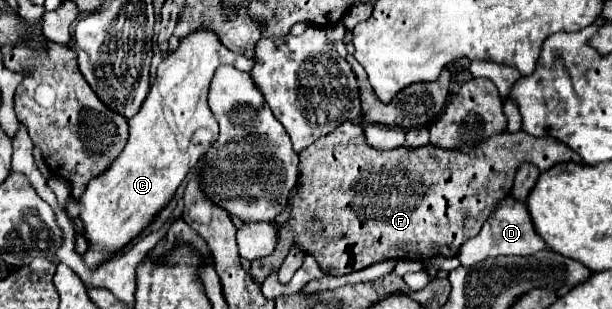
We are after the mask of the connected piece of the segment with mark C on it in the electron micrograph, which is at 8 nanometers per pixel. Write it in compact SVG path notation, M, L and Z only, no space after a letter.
M205 27L183 37L177 51L161 61L147 99L139 113L129 119L129 141L117 157L117 163L87 185L79 203L73 203L69 197L65 211L71 217L81 217L85 223L85 237L89 239L85 261L89 267L95 267L121 251L141 229L145 229L171 201L185 175L217 139L219 125L207 105L207 93L211 79L221 65L251 71L253 59L229 51L219 41L217 33Z

